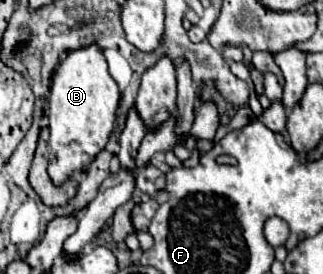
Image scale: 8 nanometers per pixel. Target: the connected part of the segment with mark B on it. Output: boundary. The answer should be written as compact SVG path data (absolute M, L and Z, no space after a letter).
M92 44L82 50L68 52L60 62L52 88L50 88L50 164L48 174L54 184L64 184L74 172L84 170L98 152L104 150L116 122L120 92L112 76L108 74L108 64L102 50Z

